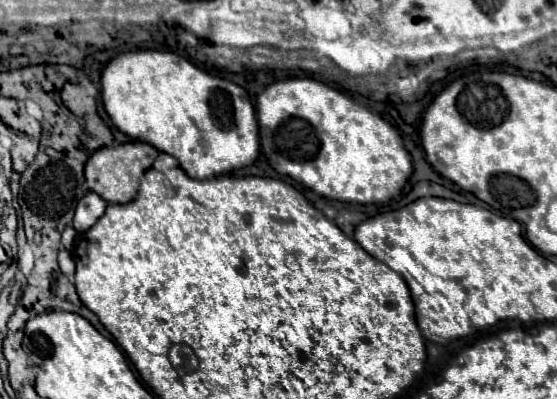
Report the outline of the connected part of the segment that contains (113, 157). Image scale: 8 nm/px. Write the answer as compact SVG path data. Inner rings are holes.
M126 142L116 148L108 148L108 146L100 148L86 162L86 170L84 170L86 184L92 192L96 192L108 204L126 204L134 200L140 186L142 172L146 172L152 166L156 156L158 156L158 150L146 142L144 146L142 142Z

